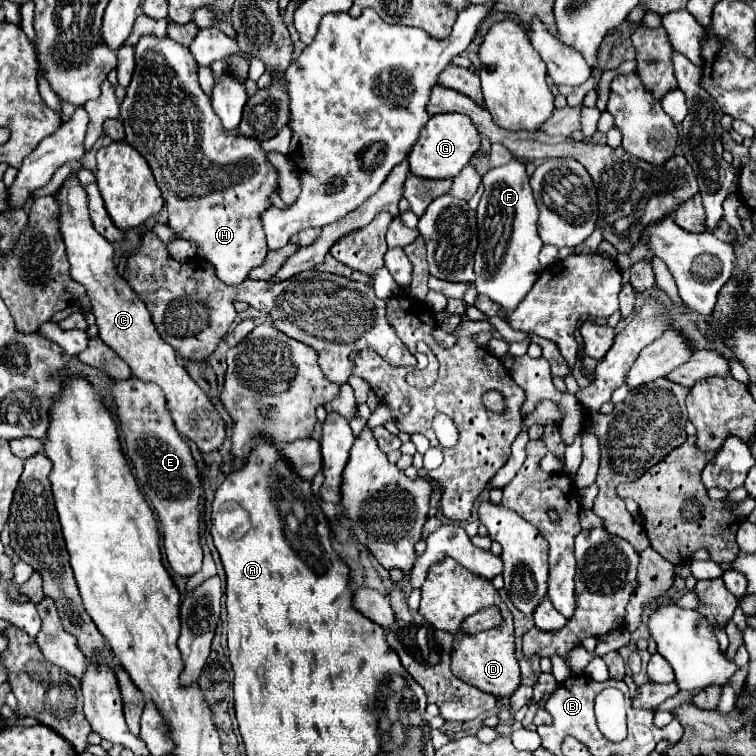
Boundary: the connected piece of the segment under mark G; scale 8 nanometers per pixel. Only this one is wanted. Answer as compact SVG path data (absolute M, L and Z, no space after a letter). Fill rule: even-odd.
M437 114L431 116L431 120L421 130L417 142L413 144L409 152L409 172L419 178L455 178L461 168L469 162L469 158L479 150L481 136L477 134L477 128L465 114Z

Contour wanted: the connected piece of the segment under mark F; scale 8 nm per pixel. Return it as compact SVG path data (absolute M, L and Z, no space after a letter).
M511 160L505 166L489 170L483 176L485 192L477 206L477 228L479 228L479 246L475 252L475 270L477 270L477 292L489 296L491 300L503 306L503 312L513 310L525 294L531 290L541 264L537 254L543 248L543 242L537 234L539 210L529 186L529 176L521 160Z

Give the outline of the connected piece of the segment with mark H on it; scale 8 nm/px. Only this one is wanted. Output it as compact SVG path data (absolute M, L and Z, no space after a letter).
M143 36L139 40L139 44L135 46L135 62L137 62L137 68L135 68L135 74L133 74L133 80L131 84L127 86L127 94L125 94L125 100L121 102L121 118L123 118L123 126L125 126L125 142L131 144L145 160L147 164L151 166L153 170L153 176L157 180L157 186L159 190L163 192L163 198L167 202L167 210L169 210L169 226L171 230L177 234L177 238L183 238L191 244L195 244L197 248L197 254L207 260L209 264L215 266L215 272L219 276L219 280L223 280L225 284L229 286L235 286L235 284L241 284L249 270L251 268L257 268L261 266L261 262L265 260L267 256L267 242L265 242L265 232L263 232L263 224L261 224L261 214L271 208L271 194L279 192L279 176L277 176L277 170L269 164L267 160L267 154L263 152L261 144L255 140L255 138L247 138L243 136L239 130L225 130L219 116L213 112L211 108L211 100L209 96L201 90L199 86L199 80L197 80L197 62L193 58L193 54L189 52L189 48L173 42L171 38L155 38L155 36Z

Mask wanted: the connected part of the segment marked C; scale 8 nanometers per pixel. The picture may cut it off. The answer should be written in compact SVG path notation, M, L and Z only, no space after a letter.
M71 174L63 188L55 194L59 202L59 224L61 234L67 246L67 258L71 264L71 278L87 288L87 296L93 306L93 314L97 318L97 328L101 340L115 350L133 370L133 376L143 382L155 382L165 390L169 410L173 414L173 422L177 430L195 442L201 454L209 454L217 450L225 440L225 422L219 416L213 402L205 396L205 392L195 384L195 380L187 374L185 366L177 362L177 352L159 336L151 322L151 314L147 306L137 298L131 286L117 274L113 264L113 246L105 240L91 224L85 190Z

